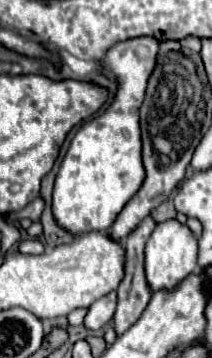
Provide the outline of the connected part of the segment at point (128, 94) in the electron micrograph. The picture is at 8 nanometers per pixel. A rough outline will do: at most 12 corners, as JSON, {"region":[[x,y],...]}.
{"region":[[159,42],[103,56],[119,92],[77,130],[53,188],[73,236],[109,230],[143,184],[139,106]]}

